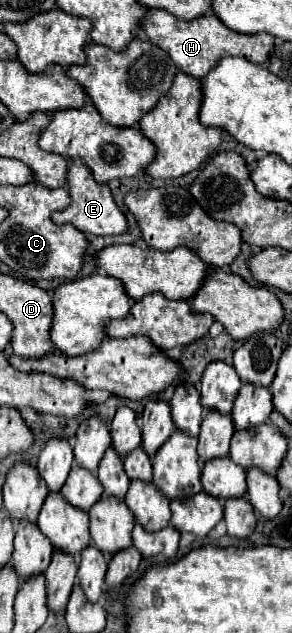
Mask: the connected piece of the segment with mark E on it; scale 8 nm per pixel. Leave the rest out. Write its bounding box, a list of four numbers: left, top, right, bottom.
[52,159,130,237]

